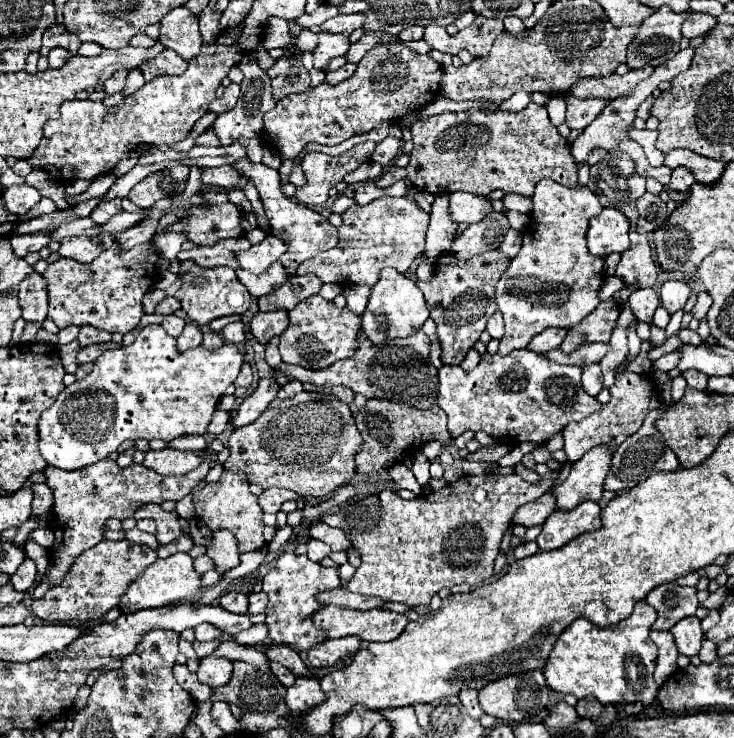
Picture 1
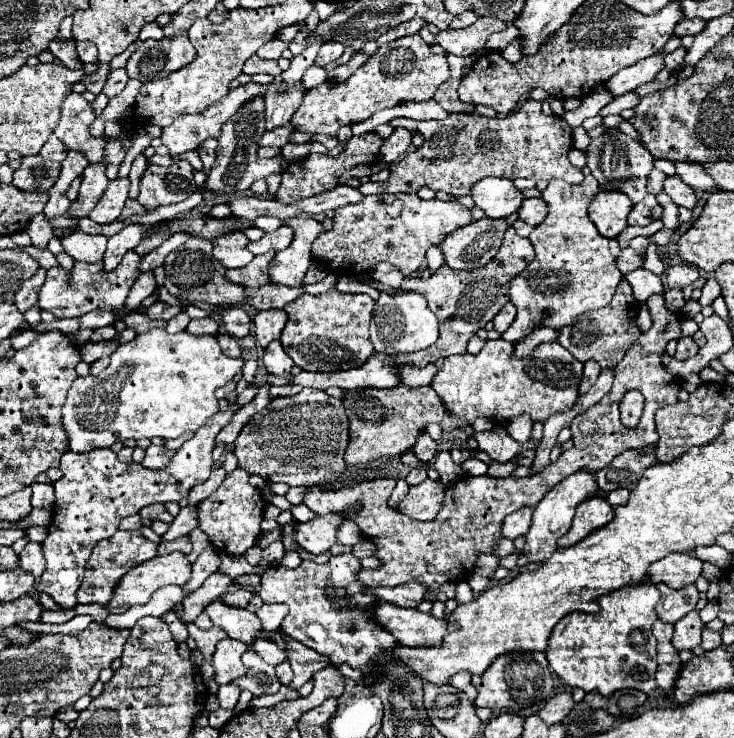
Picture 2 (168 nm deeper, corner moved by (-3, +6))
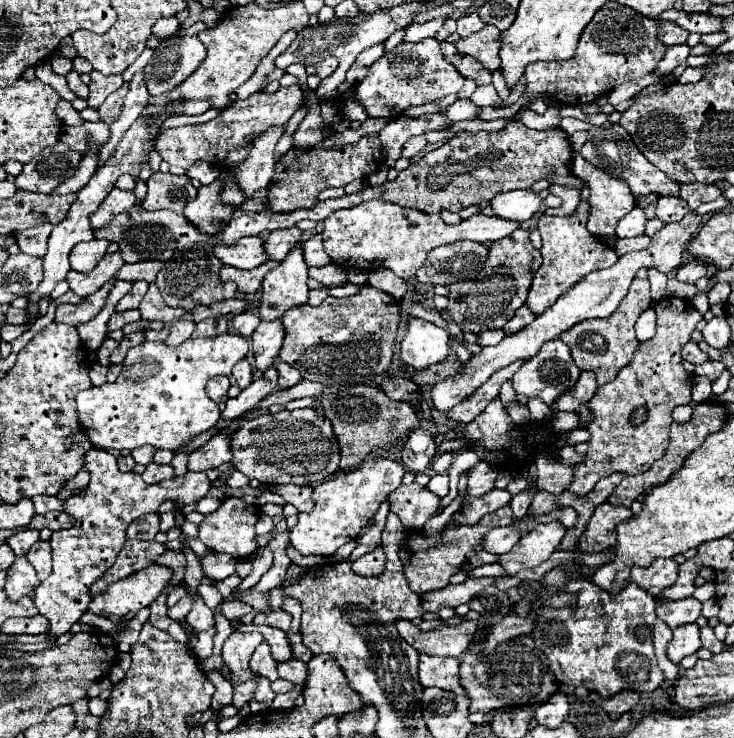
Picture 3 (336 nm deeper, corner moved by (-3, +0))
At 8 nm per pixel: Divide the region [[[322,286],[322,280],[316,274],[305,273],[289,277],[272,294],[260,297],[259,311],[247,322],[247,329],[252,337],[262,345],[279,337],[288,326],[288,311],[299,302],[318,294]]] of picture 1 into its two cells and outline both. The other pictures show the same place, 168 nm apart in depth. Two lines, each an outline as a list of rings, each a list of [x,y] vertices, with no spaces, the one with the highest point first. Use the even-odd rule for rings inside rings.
[[[316,274],[291,276],[272,294],[258,299],[259,311],[292,310],[299,302],[318,294],[322,286],[322,280]]]
[[[287,310],[258,311],[247,322],[247,329],[256,341],[266,345],[272,338],[279,337],[288,323]]]

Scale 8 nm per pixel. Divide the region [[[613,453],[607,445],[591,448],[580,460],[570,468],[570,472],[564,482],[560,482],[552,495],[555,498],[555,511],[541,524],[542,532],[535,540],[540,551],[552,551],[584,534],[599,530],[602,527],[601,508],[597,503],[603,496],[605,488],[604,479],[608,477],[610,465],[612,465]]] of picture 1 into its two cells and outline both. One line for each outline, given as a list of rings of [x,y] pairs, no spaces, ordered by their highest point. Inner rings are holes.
[[[607,445],[591,448],[570,468],[564,482],[560,482],[552,495],[555,510],[570,511],[582,502],[598,502],[603,496],[604,479],[608,477],[613,453]]]
[[[588,500],[570,511],[555,510],[541,524],[542,532],[535,540],[540,551],[552,551],[584,534],[602,527],[599,504]]]

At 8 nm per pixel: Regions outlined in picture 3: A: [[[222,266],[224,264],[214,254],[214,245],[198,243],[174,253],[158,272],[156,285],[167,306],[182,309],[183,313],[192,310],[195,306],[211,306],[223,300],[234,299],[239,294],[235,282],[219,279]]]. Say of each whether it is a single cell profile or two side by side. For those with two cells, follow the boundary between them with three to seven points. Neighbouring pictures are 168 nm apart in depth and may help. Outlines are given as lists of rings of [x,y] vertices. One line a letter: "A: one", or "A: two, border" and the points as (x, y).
A: one

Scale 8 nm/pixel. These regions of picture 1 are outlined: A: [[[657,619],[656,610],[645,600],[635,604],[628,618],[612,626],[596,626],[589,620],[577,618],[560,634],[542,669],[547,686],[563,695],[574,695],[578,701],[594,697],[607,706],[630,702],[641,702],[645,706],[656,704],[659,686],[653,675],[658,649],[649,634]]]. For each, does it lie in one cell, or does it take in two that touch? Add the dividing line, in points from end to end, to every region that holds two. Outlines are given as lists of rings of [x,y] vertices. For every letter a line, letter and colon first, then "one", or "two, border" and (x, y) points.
A: one

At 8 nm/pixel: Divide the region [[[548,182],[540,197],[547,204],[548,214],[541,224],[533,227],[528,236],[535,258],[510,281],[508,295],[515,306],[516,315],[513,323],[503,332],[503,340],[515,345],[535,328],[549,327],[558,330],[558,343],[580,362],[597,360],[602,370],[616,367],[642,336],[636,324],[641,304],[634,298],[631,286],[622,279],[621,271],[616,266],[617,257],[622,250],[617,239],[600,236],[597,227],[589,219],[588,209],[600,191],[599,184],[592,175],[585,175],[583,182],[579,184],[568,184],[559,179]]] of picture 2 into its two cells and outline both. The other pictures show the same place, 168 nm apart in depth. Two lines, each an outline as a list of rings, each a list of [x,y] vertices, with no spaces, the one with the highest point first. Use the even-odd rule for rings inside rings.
[[[585,175],[579,184],[568,184],[559,179],[548,182],[540,197],[547,204],[548,214],[528,236],[535,258],[511,278],[509,285],[508,295],[516,315],[502,337],[513,345],[521,342],[535,328],[549,327],[559,331],[573,324],[581,313],[608,306],[622,279],[616,266],[622,250],[617,239],[600,236],[589,219],[588,209],[600,191],[596,178]]]
[[[621,279],[610,304],[599,310],[581,313],[573,324],[561,328],[558,331],[558,343],[582,363],[593,359],[597,360],[602,370],[616,367],[631,346],[642,336],[636,324],[640,305],[633,296],[631,286]]]

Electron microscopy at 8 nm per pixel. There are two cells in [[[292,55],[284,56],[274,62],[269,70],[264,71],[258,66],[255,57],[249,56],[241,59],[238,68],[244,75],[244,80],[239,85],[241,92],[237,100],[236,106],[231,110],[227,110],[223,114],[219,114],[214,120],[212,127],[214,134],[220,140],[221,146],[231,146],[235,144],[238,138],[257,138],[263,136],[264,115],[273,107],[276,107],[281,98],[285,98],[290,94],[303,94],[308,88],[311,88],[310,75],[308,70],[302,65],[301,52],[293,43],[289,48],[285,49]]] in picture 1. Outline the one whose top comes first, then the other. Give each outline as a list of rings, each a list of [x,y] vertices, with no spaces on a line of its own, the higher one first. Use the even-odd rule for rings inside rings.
[[[293,43],[285,50],[292,55],[277,59],[274,66],[266,71],[271,80],[272,96],[276,103],[290,94],[303,94],[311,88],[310,75],[300,61],[299,49]]]
[[[249,56],[241,59],[240,64],[237,64],[238,68],[244,75],[244,80],[239,85],[241,92],[237,100],[236,106],[231,110],[227,110],[223,114],[219,114],[214,120],[212,127],[214,134],[220,140],[221,146],[231,146],[235,144],[238,138],[257,138],[263,136],[264,115],[273,107],[276,107],[276,101],[272,96],[271,80],[266,74],[266,71],[260,69],[255,57]]]

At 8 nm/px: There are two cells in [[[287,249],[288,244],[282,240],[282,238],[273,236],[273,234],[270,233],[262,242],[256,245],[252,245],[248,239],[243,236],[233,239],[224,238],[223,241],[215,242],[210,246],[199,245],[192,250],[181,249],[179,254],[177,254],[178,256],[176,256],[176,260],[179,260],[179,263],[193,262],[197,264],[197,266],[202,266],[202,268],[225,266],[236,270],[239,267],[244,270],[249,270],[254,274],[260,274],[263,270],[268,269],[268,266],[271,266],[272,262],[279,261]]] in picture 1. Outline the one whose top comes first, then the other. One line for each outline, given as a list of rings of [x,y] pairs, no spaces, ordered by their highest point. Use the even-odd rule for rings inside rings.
[[[270,233],[259,244],[250,246],[249,250],[237,253],[236,258],[239,268],[260,274],[263,270],[268,269],[272,262],[279,261],[287,249],[288,244],[282,238]]]
[[[224,238],[223,241],[218,241],[210,246],[199,245],[192,250],[181,249],[176,260],[179,263],[193,262],[202,268],[217,268],[225,266],[236,270],[239,265],[236,254],[249,250],[253,246],[247,238]]]

